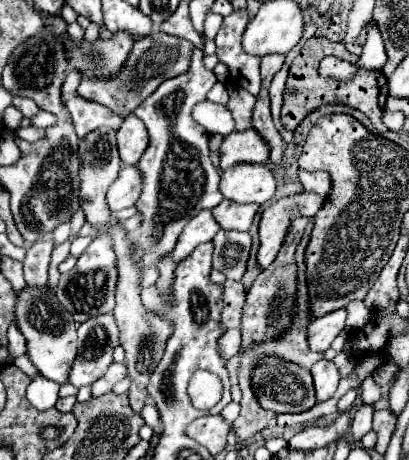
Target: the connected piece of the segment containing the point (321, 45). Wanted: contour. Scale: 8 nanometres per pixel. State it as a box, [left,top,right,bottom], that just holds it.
[282,37,388,133]

